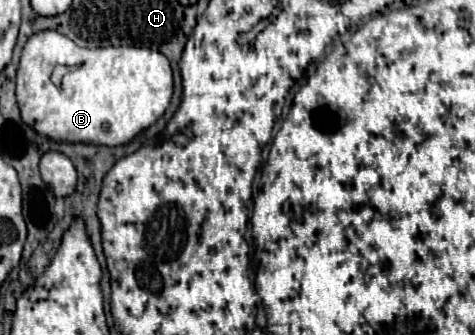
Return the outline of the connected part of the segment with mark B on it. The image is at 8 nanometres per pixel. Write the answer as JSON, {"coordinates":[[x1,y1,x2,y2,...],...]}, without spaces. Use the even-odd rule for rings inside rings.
{"coordinates":[[42,30,28,38,16,76,22,120,52,140,126,144,164,114,174,84,170,62,164,54,146,46,105,46,91,54,85,54,86,49,56,30],[58,64,73,68,63,77,61,86,50,80]]}

